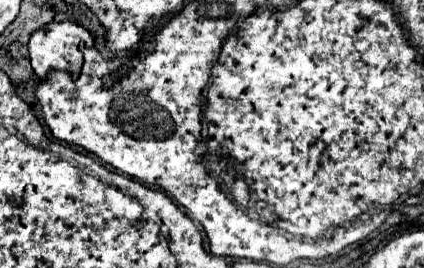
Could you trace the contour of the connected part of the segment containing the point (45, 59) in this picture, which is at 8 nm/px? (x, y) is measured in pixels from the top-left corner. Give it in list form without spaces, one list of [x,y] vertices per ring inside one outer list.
[[[51,22],[37,30],[31,40],[29,40],[29,58],[35,74],[41,80],[47,80],[47,74],[51,70],[63,70],[71,74],[73,78],[79,76],[81,66],[83,66],[83,50],[81,48],[91,48],[93,46],[93,36],[79,24],[73,22]]]

